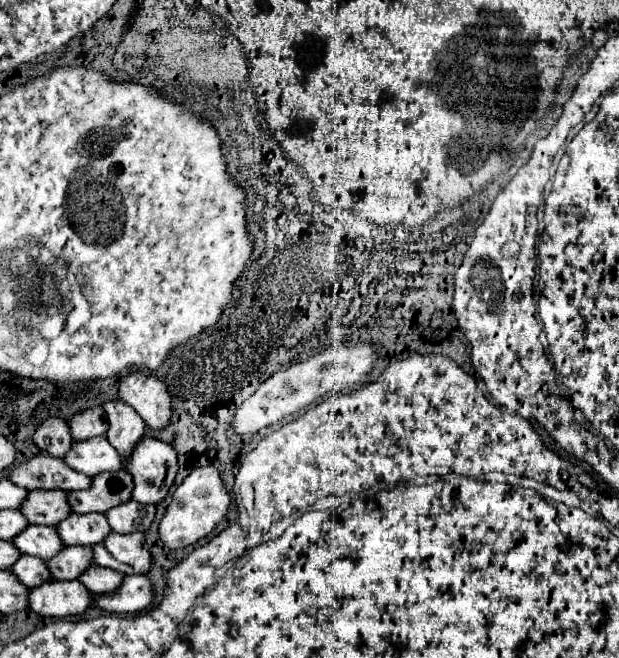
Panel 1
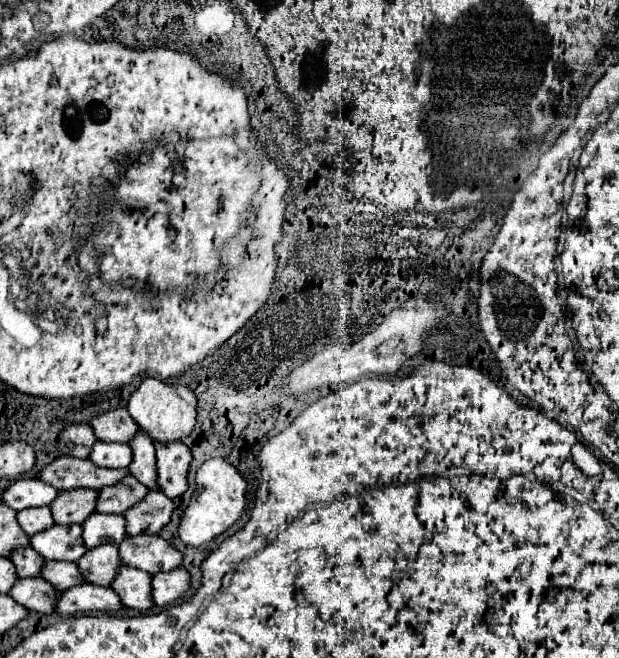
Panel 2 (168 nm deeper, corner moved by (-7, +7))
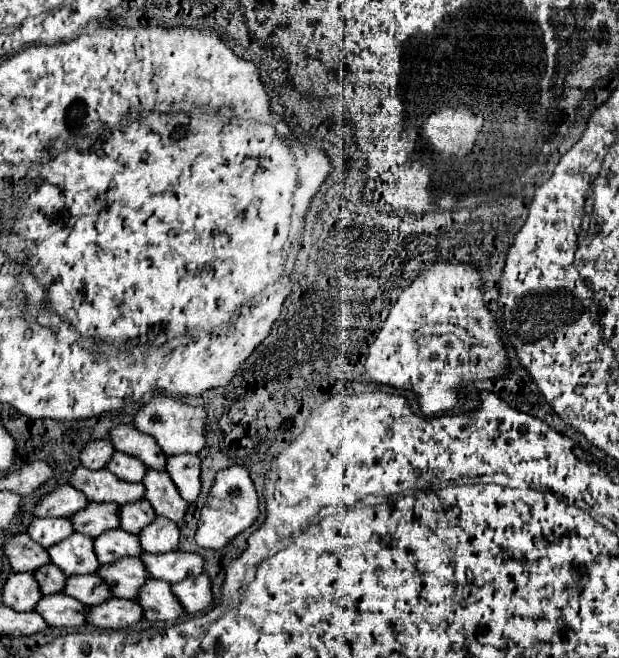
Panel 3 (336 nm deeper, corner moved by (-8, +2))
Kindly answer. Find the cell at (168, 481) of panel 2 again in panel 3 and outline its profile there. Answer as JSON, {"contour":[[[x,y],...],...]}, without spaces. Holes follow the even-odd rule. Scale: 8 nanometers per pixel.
{"contour":[[[178,454],[176,458],[168,458],[168,470],[166,470],[172,478],[172,482],[176,484],[180,496],[186,502],[194,502],[200,494],[200,458],[196,454]]]}

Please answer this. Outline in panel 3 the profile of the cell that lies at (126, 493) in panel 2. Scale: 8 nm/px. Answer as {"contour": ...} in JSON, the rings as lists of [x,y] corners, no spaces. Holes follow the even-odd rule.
{"contour":[[[142,498],[140,502],[132,502],[128,506],[120,506],[120,528],[132,534],[138,534],[146,524],[154,520],[156,512],[152,510],[150,502]]]}

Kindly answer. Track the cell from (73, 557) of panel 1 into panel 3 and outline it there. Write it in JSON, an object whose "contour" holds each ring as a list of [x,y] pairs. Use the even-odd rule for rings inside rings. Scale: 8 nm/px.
{"contour":[[[120,558],[120,562],[112,562],[112,566],[100,566],[96,570],[108,586],[112,586],[112,594],[116,598],[134,600],[140,586],[146,582],[148,572],[140,558]]]}

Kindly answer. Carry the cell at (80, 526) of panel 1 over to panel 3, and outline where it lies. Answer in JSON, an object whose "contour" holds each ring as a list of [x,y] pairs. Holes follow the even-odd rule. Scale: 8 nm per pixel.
{"contour":[[[122,528],[108,530],[108,534],[100,534],[100,538],[94,538],[94,550],[100,564],[114,562],[120,556],[140,556],[142,552],[138,536],[128,534]]]}

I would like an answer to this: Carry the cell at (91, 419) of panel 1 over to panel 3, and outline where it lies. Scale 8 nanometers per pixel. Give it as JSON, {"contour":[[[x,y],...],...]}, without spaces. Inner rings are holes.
{"contour":[[[132,424],[116,426],[108,438],[116,446],[116,450],[140,458],[148,468],[164,470],[166,454],[160,452],[160,446],[156,446],[154,438],[148,438],[148,434],[140,434],[140,430],[136,430]]]}

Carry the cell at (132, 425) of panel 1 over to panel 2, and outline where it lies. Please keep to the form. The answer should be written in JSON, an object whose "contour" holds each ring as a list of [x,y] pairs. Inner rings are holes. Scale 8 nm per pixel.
{"contour":[[[139,431],[139,437],[135,437],[135,441],[131,443],[133,449],[133,463],[129,465],[131,475],[143,483],[147,489],[151,491],[159,491],[157,485],[157,459],[155,459],[155,449],[153,449],[153,441]]]}

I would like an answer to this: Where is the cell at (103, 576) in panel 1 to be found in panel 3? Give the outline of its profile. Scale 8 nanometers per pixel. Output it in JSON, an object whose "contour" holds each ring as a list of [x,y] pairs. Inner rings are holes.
{"contour":[[[148,578],[144,586],[140,588],[140,598],[136,602],[144,610],[144,618],[150,622],[156,620],[176,620],[180,614],[184,614],[184,608],[174,598],[170,584],[164,580]]]}

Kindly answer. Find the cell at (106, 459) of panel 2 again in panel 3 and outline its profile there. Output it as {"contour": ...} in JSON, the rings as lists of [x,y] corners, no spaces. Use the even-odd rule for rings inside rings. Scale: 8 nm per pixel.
{"contour":[[[120,452],[112,454],[112,462],[108,462],[106,468],[126,482],[140,482],[140,478],[146,472],[146,466],[138,458],[132,458],[130,454],[120,454]]]}

